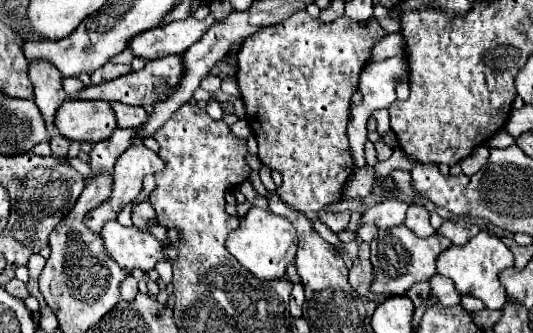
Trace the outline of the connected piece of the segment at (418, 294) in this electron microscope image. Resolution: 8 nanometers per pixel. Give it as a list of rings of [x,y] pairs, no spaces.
[[[420,282],[420,284],[414,284],[414,286],[412,286],[408,292],[404,292],[402,296],[410,298],[410,300],[414,302],[414,306],[420,306],[420,304],[426,300],[428,292],[430,292],[430,284],[428,284],[428,282]]]

